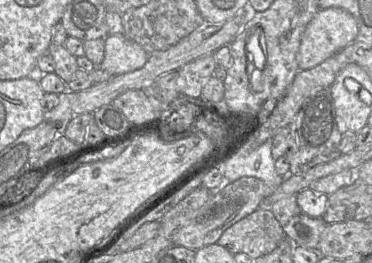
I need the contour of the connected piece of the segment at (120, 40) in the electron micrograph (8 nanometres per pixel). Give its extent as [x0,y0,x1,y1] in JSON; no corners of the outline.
[99,34,149,75]

